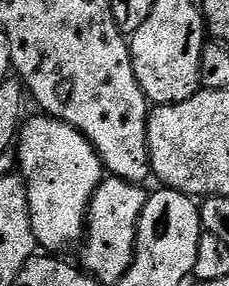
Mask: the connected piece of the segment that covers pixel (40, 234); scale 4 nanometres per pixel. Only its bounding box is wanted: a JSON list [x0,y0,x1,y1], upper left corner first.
[18,114,106,253]

